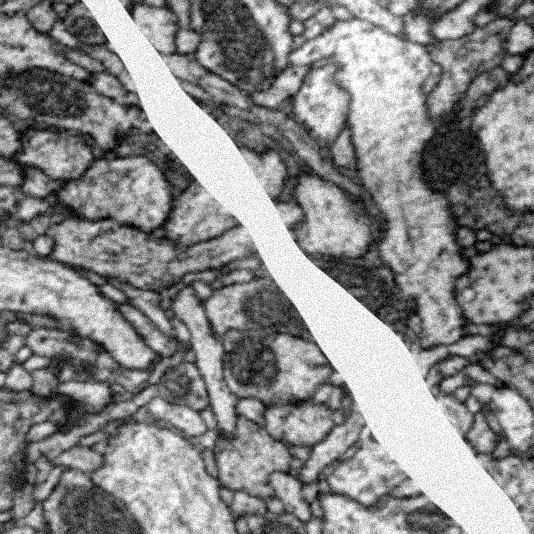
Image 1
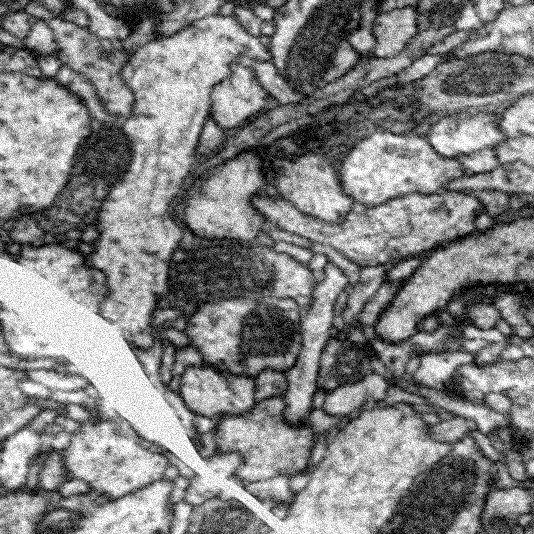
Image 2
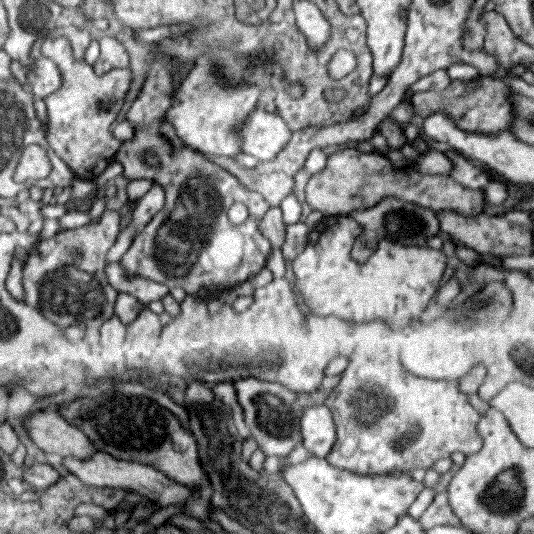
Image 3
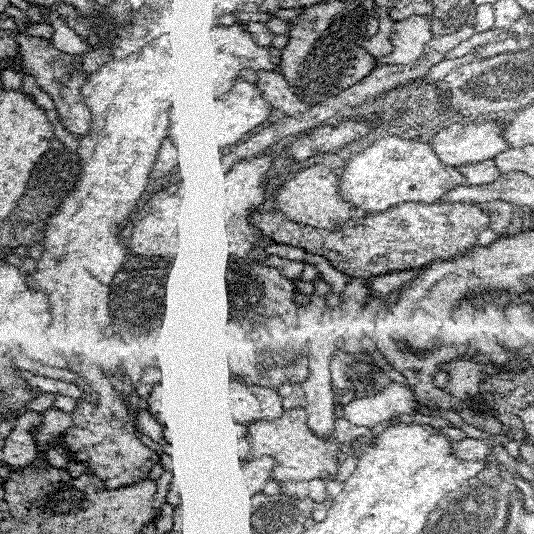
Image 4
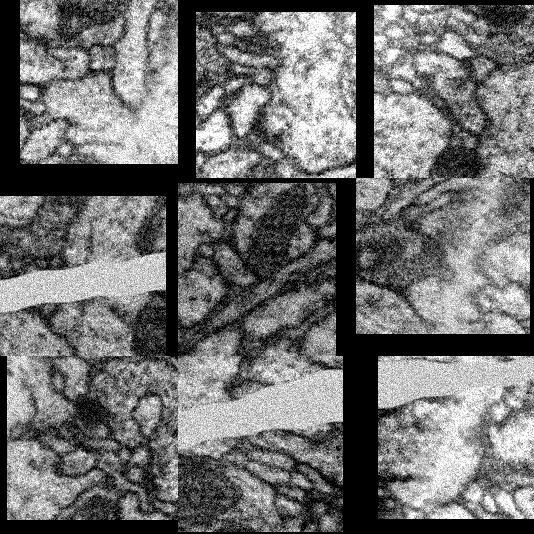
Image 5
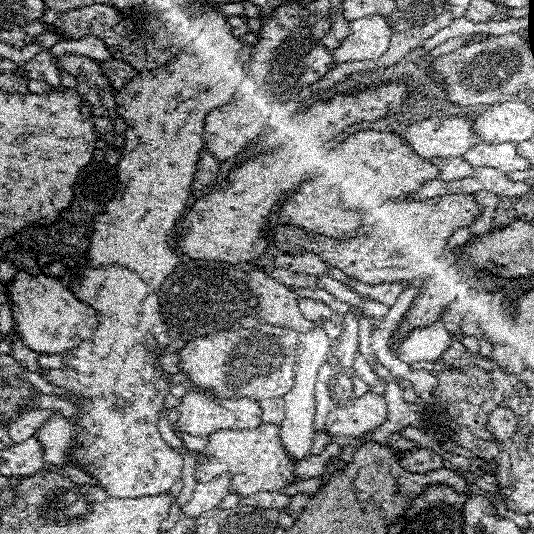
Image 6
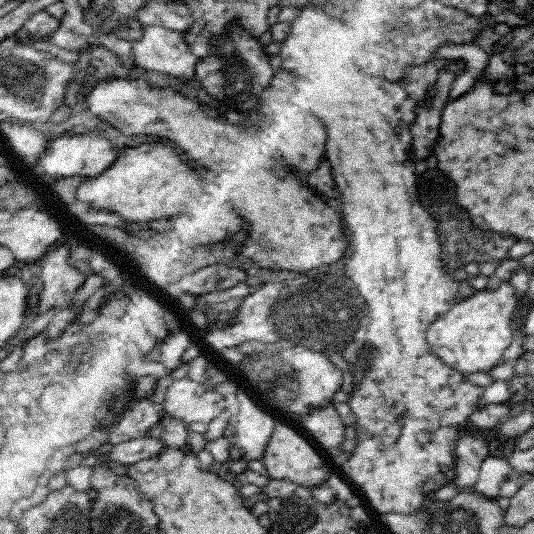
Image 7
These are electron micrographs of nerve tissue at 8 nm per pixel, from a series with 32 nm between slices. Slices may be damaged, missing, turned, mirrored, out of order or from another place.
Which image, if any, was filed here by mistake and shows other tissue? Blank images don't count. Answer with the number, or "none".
3

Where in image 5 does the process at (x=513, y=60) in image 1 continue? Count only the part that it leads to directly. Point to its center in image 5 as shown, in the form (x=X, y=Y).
(x=401, y=87)

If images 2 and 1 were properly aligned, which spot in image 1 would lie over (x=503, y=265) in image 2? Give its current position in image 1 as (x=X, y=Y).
(x=22, y=292)

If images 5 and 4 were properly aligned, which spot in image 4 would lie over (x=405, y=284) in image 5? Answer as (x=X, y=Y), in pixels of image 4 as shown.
(x=432, y=134)

